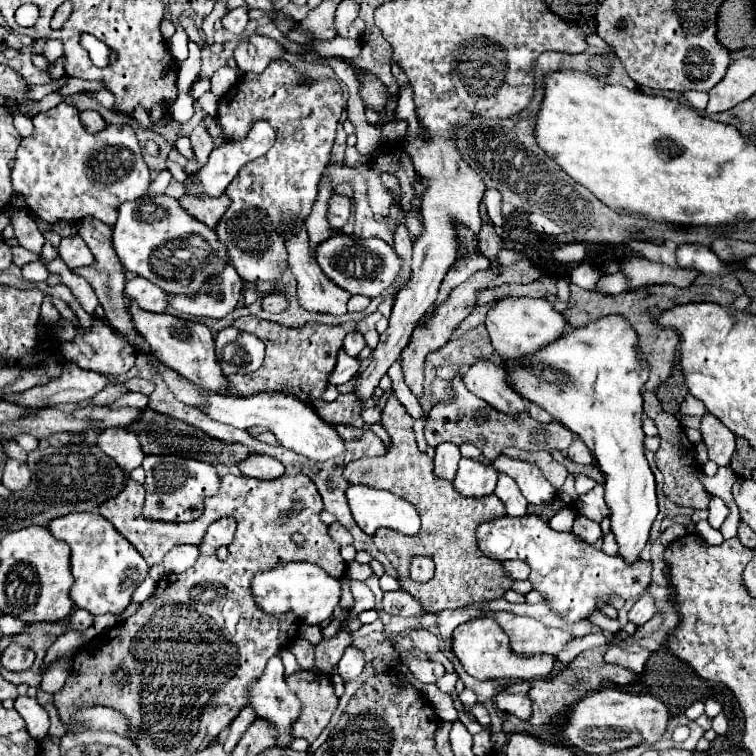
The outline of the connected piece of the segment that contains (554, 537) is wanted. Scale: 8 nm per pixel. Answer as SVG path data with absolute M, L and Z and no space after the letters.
M524 515L524 517L496 517L492 521L480 523L476 529L476 539L478 539L478 549L482 553L486 553L486 557L490 559L498 559L498 561L506 561L506 559L520 559L524 563L530 565L530 581L534 585L534 589L544 593L544 599L550 601L552 609L558 611L562 615L564 621L568 623L576 623L582 619L588 619L590 611L596 609L596 599L600 597L604 603L608 599L610 593L616 593L624 599L636 599L650 583L650 573L652 573L652 565L646 561L636 561L636 565L626 565L624 561L620 561L618 555L610 557L604 551L596 549L594 545L586 545L580 537L576 537L572 531L570 533L558 533L554 529L548 527L546 521L538 519L536 515Z

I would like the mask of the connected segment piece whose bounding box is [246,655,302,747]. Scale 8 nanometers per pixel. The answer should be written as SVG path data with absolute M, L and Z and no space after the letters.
M274 655L268 663L266 663L266 667L264 667L264 671L262 671L262 675L248 687L248 693L246 693L246 697L248 697L248 705L254 709L254 713L256 713L256 719L262 719L262 721L268 721L270 725L274 725L274 729L276 729L276 747L290 747L290 743L292 743L292 725L294 725L294 721L300 717L300 713L302 713L302 703L300 703L300 699L288 689L288 685L286 685L286 681L284 681L284 667L282 667L282 661L280 661L280 655Z

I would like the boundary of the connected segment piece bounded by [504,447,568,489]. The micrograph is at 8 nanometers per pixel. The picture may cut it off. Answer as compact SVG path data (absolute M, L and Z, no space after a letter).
M508 447L508 449L504 449L504 455L506 455L506 457L512 457L512 459L528 461L534 463L534 465L538 465L538 469L544 473L544 477L546 477L556 489L560 489L560 487L564 485L564 481L566 481L568 471L564 469L564 465L556 463L556 461L550 457L548 451L528 453L528 451L520 451L520 449L516 449L516 447Z

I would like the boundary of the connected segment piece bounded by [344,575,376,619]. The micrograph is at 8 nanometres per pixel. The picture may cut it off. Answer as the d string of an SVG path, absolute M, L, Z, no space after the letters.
M344 575L344 579L350 583L350 589L352 589L352 595L354 595L354 607L350 609L350 617L348 619L358 619L358 615L362 611L368 611L368 609L374 609L374 595L370 593L370 589L360 583L360 581L352 581L350 577Z

